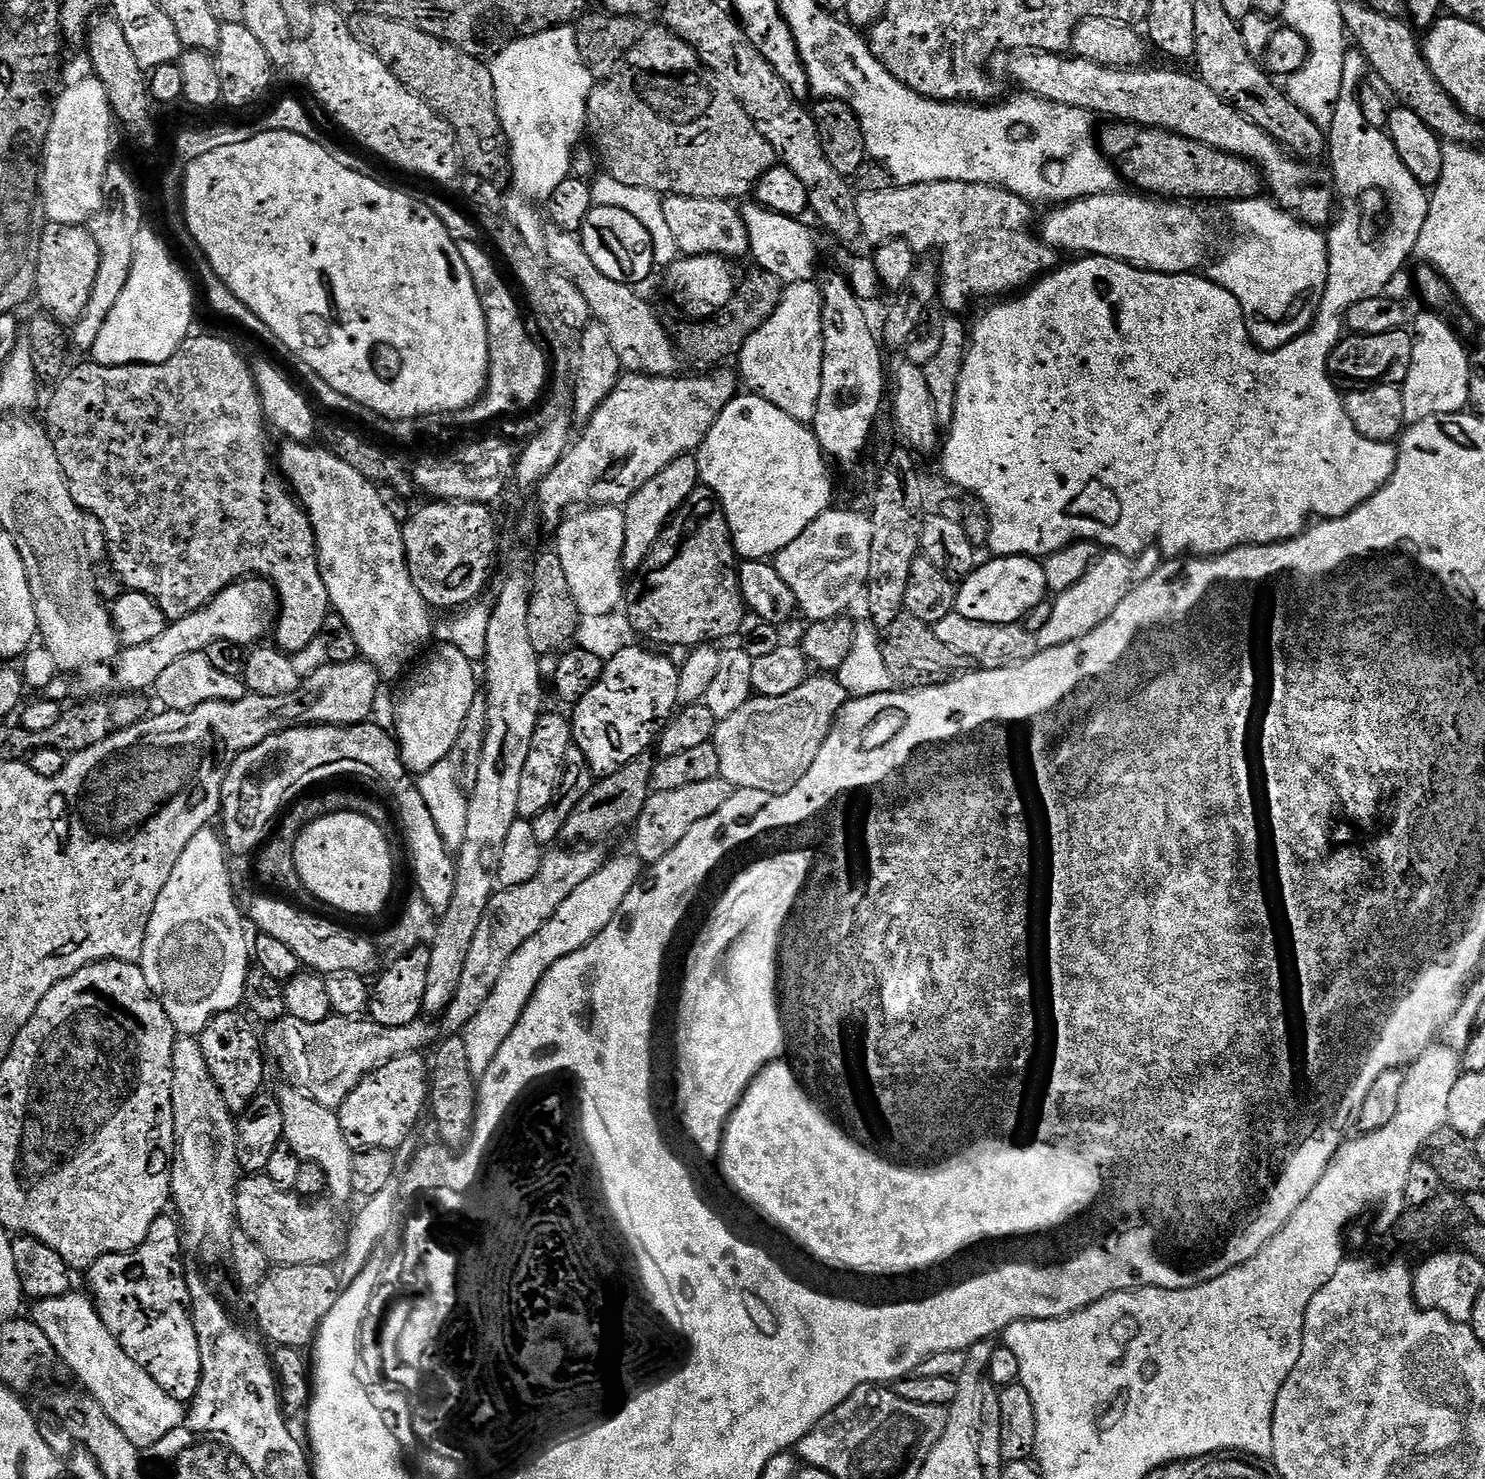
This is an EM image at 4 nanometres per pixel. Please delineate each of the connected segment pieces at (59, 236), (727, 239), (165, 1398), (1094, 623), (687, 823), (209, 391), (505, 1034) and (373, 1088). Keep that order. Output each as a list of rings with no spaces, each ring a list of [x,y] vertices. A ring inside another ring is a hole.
[[[45,223],[34,293],[41,309],[60,324],[74,326],[89,304],[100,266],[101,251],[87,225]]]
[[[670,196],[663,203],[667,225],[670,226],[680,254],[686,256],[727,256],[729,258],[749,255],[751,242],[746,222],[741,216],[741,209],[733,201]]]
[[[77,1290],[65,1296],[35,1301],[31,1305],[30,1319],[46,1338],[50,1338],[57,1357],[72,1367],[73,1374],[81,1380],[79,1383],[104,1407],[106,1414],[118,1422],[126,1438],[130,1438],[138,1449],[150,1449],[154,1442],[166,1438],[166,1434],[183,1425],[185,1405],[158,1386],[158,1382],[154,1382],[154,1378],[150,1378],[150,1374],[146,1374],[146,1370],[122,1350],[115,1331],[100,1315],[95,1303],[82,1292]]]
[[[1156,546],[1145,548],[1135,558],[1111,550],[1097,555],[1087,574],[1077,584],[1070,586],[1070,590],[1059,593],[1053,599],[1056,601],[1052,604],[1052,613],[1045,618],[1041,628],[1035,629],[1037,649],[1062,646],[1090,634],[1090,630],[1106,622],[1106,618],[1118,610],[1118,602],[1122,602],[1122,598],[1126,598],[1126,594],[1133,592],[1139,584],[1144,584],[1146,578],[1150,578],[1150,574],[1160,568],[1161,563],[1162,553]]]
[[[719,776],[710,778],[706,782],[698,782],[694,786],[685,786],[683,790],[652,792],[634,825],[635,855],[648,866],[666,858],[666,854],[670,854],[670,850],[674,850],[674,846],[678,846],[678,842],[686,838],[690,826],[710,818],[710,814],[719,810],[726,803],[726,798],[732,796],[733,791],[732,784]]]
[[[197,334],[189,335],[188,339],[180,345],[180,349],[176,351],[172,357],[161,364],[123,364],[122,366],[102,366],[95,362],[87,362],[88,364],[80,364],[76,369],[65,371],[64,375],[60,377],[56,388],[52,392],[52,397],[48,400],[48,409],[42,415],[43,423],[48,430],[48,437],[54,446],[54,450],[58,454],[58,462],[62,462],[62,470],[64,477],[68,479],[68,489],[74,498],[74,502],[80,507],[81,513],[98,518],[98,522],[102,522],[104,533],[108,538],[108,554],[107,559],[112,560],[110,564],[111,569],[120,577],[123,587],[130,592],[141,592],[150,598],[154,598],[154,602],[158,602],[158,606],[164,614],[169,618],[169,621],[176,621],[186,618],[187,615],[194,614],[202,607],[206,607],[212,599],[220,591],[226,590],[231,584],[240,581],[245,577],[264,577],[265,580],[271,581],[273,587],[280,598],[280,615],[279,623],[275,627],[274,639],[275,643],[279,645],[283,651],[289,654],[295,654],[303,650],[304,647],[310,645],[323,633],[324,623],[326,618],[330,615],[330,605],[328,602],[328,591],[326,590],[326,582],[320,573],[320,554],[316,550],[316,531],[312,529],[312,523],[305,512],[304,507],[300,505],[300,501],[296,499],[291,488],[288,487],[283,475],[278,471],[277,465],[274,463],[274,456],[268,453],[268,432],[270,433],[269,425],[264,418],[264,411],[262,410],[262,402],[258,394],[258,386],[256,385],[256,375],[252,373],[252,364],[249,361],[244,361],[244,356],[231,344],[228,340],[223,340],[220,336],[196,336]]]
[[[632,854],[620,856],[617,860],[609,859],[600,871],[586,878],[586,882],[582,882],[582,886],[578,886],[578,890],[574,890],[574,894],[566,898],[562,906],[558,906],[550,922],[546,922],[546,926],[542,926],[542,930],[538,930],[530,942],[522,942],[522,946],[518,946],[518,954],[506,962],[506,970],[502,970],[502,978],[498,978],[498,986],[494,986],[494,994],[486,998],[482,1010],[478,1010],[476,1017],[464,1027],[462,1033],[470,1057],[470,1070],[474,1070],[477,1078],[486,1074],[498,1050],[502,1050],[502,1042],[506,1042],[514,1026],[518,1026],[546,970],[550,970],[554,962],[574,954],[574,950],[585,948],[614,919],[626,894],[630,894],[632,887],[640,883],[640,868],[641,861]]]
[[[411,1052],[397,1060],[386,1062],[376,1072],[372,1072],[362,1080],[348,1096],[346,1102],[338,1109],[340,1125],[346,1134],[346,1142],[353,1150],[365,1148],[387,1148],[395,1150],[402,1142],[417,1131],[420,1119],[426,1116],[430,1104],[430,1068],[424,1065],[423,1055]]]

